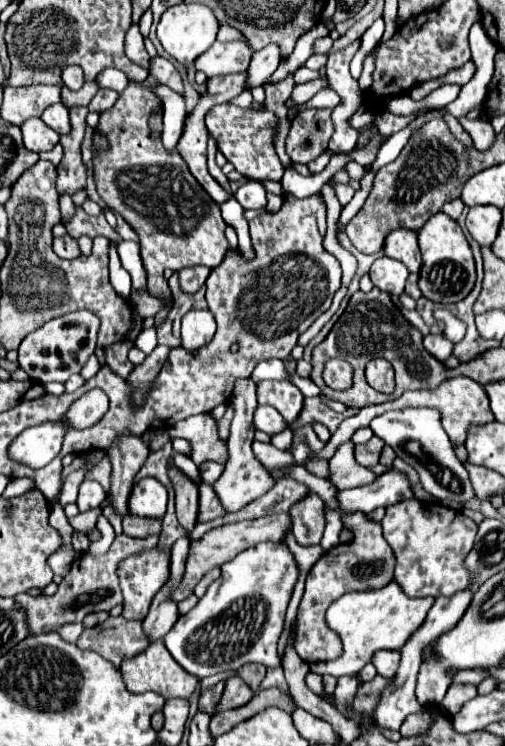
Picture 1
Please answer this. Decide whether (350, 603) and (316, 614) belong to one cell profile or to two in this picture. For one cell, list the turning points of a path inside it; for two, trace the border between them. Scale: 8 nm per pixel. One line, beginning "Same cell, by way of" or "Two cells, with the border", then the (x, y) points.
Two cells, with the border (343, 647), (341, 637), (338, 633), (332, 631), (326, 623), (326, 611), (330, 608), (330, 605), (346, 593), (371, 591), (386, 586)

